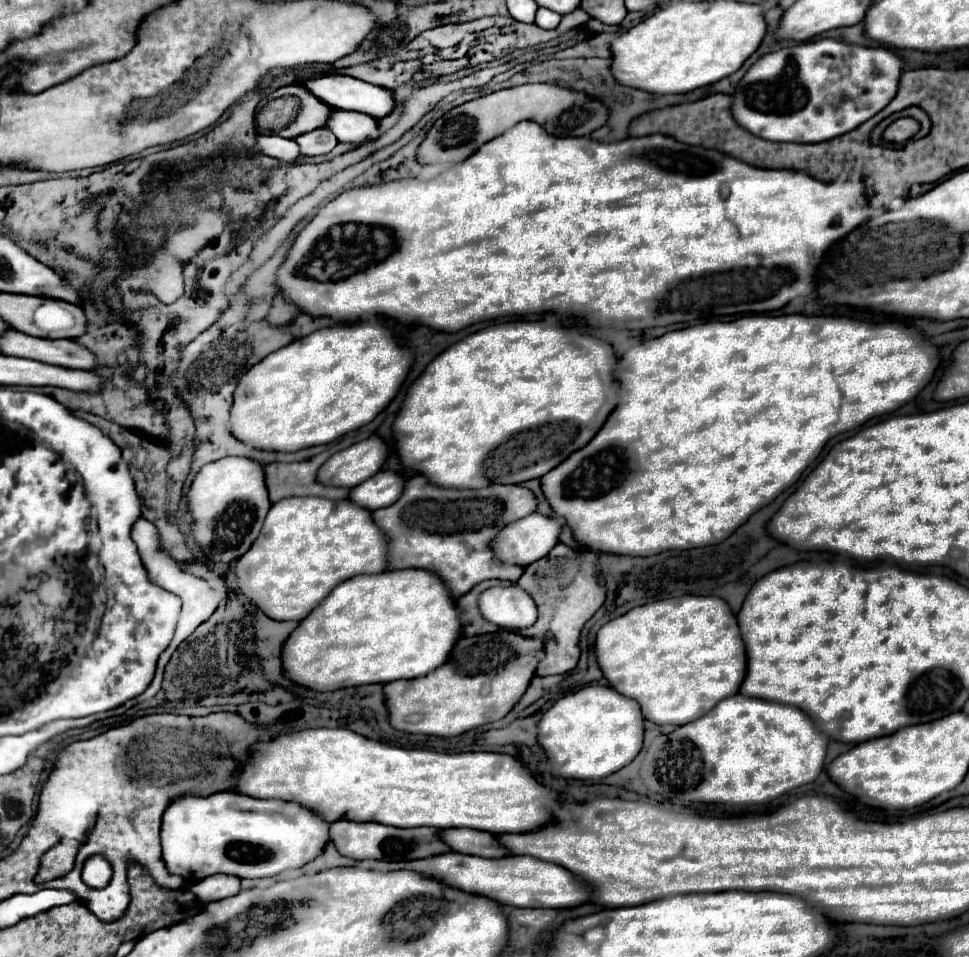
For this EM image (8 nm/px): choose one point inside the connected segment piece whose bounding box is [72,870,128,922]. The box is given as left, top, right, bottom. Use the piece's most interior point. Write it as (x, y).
(108, 904)

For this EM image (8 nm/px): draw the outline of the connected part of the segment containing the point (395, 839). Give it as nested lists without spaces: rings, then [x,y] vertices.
[[[338,820],[330,826],[330,838],[338,852],[354,860],[382,860],[382,862],[412,862],[420,858],[430,858],[438,854],[452,852],[452,848],[442,840],[440,828],[396,828],[378,822],[354,822]]]

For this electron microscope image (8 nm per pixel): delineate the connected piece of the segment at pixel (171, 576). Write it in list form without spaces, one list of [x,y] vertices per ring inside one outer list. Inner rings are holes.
[[[140,518],[140,520],[134,524],[134,528],[132,528],[132,536],[134,536],[134,542],[136,542],[136,546],[138,546],[140,558],[142,558],[142,562],[144,562],[146,570],[148,570],[150,580],[152,580],[152,582],[156,582],[158,586],[162,586],[164,590],[170,590],[172,594],[180,596],[180,600],[182,600],[182,612],[180,612],[180,620],[178,620],[178,628],[176,628],[174,640],[172,640],[172,642],[170,642],[170,646],[162,652],[162,656],[160,656],[160,660],[158,660],[158,670],[156,670],[154,680],[150,682],[150,686],[148,686],[148,688],[146,688],[140,696],[136,696],[136,698],[128,700],[128,702],[126,702],[126,706],[124,706],[124,710],[132,708],[132,706],[134,706],[134,704],[138,704],[138,702],[144,702],[144,700],[152,698],[152,696],[160,690],[160,686],[162,686],[164,666],[168,664],[168,660],[170,660],[172,652],[178,648],[178,644],[180,644],[184,638],[188,638],[188,636],[194,632],[194,628],[198,628],[198,626],[200,626],[206,618],[210,618],[210,614],[214,614],[214,610],[216,610],[216,608],[218,608],[218,604],[222,602],[222,596],[220,596],[220,594],[218,594],[218,592],[216,592],[216,590],[214,590],[214,588],[212,588],[206,580],[198,578],[198,576],[194,576],[194,574],[190,574],[190,572],[180,570],[180,568],[178,568],[178,564],[176,564],[176,560],[174,560],[172,556],[168,556],[168,554],[162,550],[158,530],[156,530],[156,526],[154,526],[152,522],[148,522],[148,520]]]

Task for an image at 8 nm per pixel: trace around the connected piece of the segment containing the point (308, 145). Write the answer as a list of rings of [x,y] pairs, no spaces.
[[[318,128],[312,130],[310,134],[302,134],[298,138],[294,138],[302,150],[304,156],[320,156],[320,154],[328,154],[332,152],[332,148],[338,144],[338,138],[334,134],[330,134],[328,128]]]

